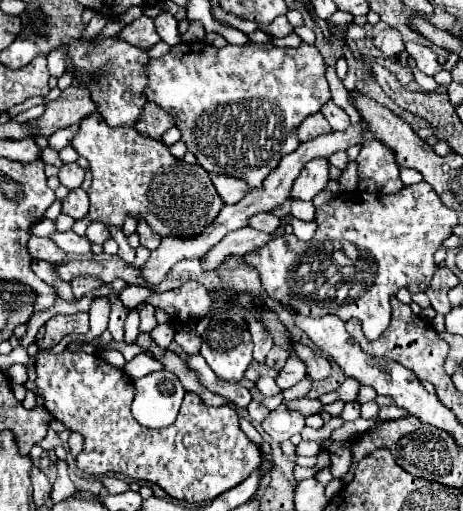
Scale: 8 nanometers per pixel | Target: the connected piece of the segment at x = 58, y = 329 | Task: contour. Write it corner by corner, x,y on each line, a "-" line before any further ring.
76,313
76,315
56,315
46,323
46,333
38,341
40,349
48,349
56,345
64,335
70,333
88,333
88,315
86,313

